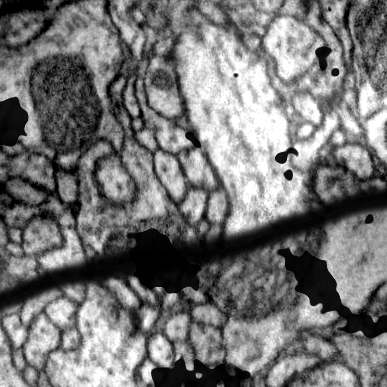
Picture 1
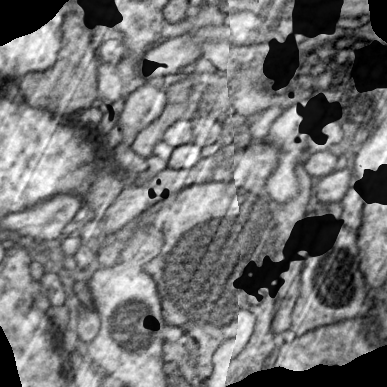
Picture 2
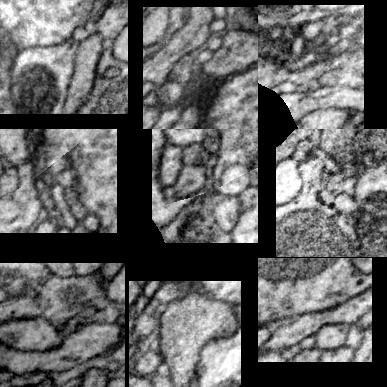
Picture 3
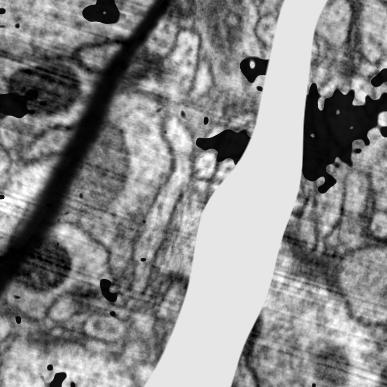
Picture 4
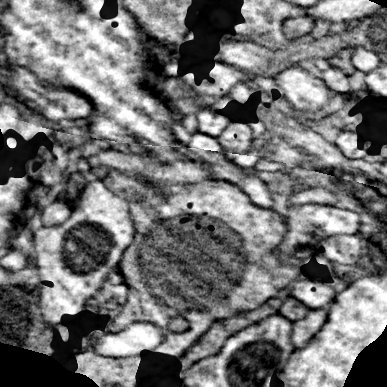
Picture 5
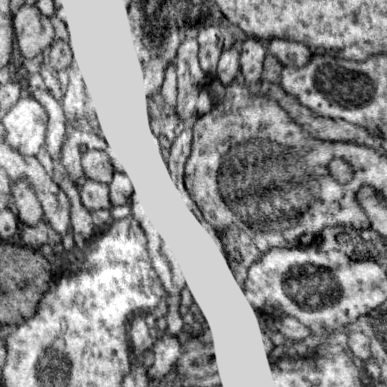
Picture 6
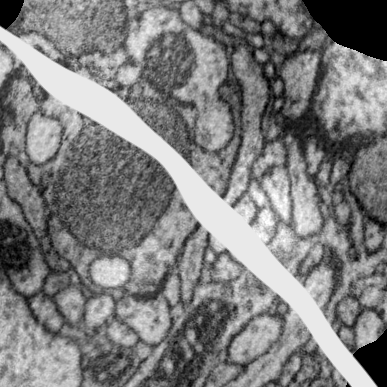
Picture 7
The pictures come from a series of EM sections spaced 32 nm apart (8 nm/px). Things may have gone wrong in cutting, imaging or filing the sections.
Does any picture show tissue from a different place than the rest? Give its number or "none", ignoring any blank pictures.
1

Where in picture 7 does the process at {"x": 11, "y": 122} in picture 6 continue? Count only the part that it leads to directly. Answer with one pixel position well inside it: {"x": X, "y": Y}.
{"x": 264, "y": 330}

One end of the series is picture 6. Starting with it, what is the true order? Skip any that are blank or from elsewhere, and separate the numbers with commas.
6, 4, 5, 2, 3, 7

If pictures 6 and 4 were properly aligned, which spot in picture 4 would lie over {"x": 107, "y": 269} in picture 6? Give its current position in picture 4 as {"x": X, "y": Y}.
{"x": 281, "y": 270}

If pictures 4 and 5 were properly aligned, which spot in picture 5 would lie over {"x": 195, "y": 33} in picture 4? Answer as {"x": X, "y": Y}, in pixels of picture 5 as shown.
{"x": 359, "y": 218}

